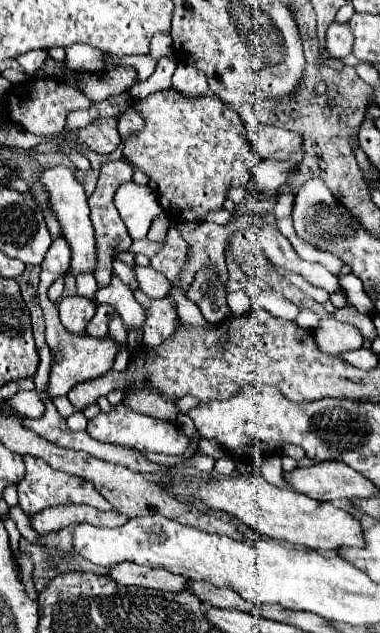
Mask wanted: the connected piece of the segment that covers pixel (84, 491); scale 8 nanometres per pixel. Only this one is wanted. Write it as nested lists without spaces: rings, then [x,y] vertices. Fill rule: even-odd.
[[[24,456],[24,464],[26,464],[26,476],[18,482],[18,502],[26,514],[40,512],[40,508],[50,508],[52,504],[88,504],[96,510],[106,510],[106,512],[112,510],[112,504],[102,494],[96,492],[92,482],[80,476],[58,472],[50,468],[46,460],[36,456]]]

